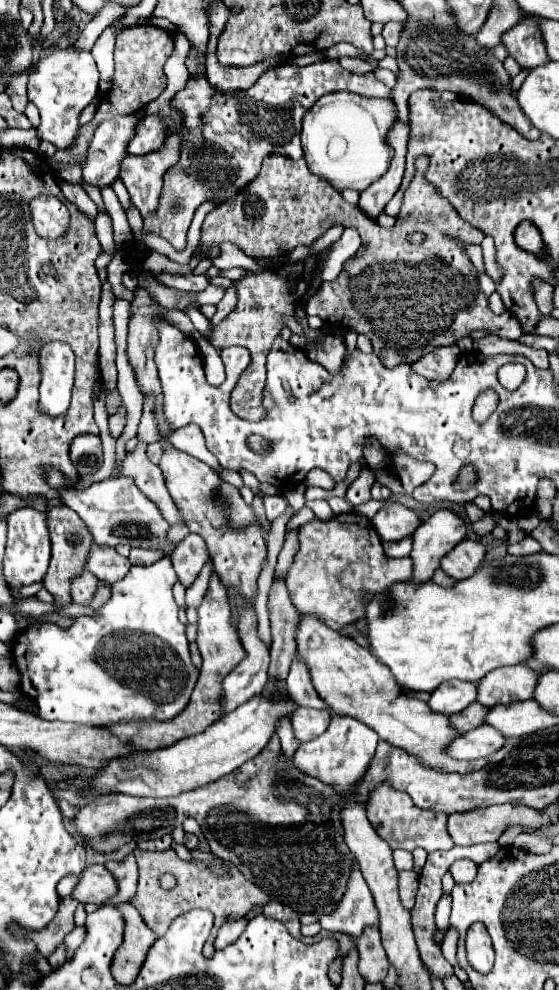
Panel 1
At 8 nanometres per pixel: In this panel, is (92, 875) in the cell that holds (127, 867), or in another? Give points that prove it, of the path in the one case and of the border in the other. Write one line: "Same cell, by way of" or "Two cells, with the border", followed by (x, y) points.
Two cells, with the border (104, 904), (111, 896), (117, 893), (115, 878), (105, 868), (105, 865)

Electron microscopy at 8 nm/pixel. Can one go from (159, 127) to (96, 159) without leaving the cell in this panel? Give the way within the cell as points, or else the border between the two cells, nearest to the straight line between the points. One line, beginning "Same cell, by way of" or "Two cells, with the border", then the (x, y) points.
Two cells, with the border (130, 155), (130, 152), (128, 151), (128, 143), (131, 143), (132, 135), (136, 133), (136, 127), (139, 125), (140, 119)

